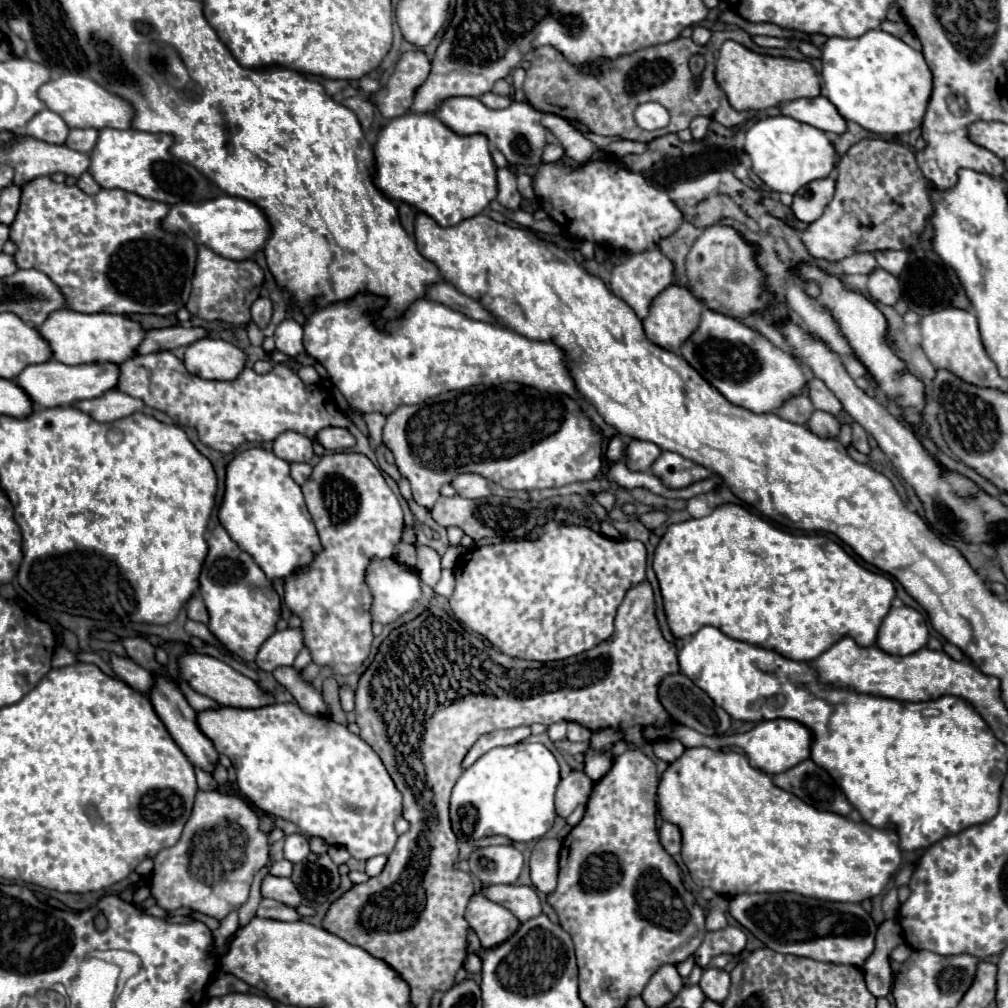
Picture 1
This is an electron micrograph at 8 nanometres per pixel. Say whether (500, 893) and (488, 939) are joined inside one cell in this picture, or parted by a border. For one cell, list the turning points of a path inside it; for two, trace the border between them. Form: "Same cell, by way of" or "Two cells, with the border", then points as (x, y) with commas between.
Two cells, with the border (477, 891), (484, 898), (488, 898), (488, 900), (496, 902), (496, 904), (501, 904), (504, 908), (508, 908), (521, 923)

